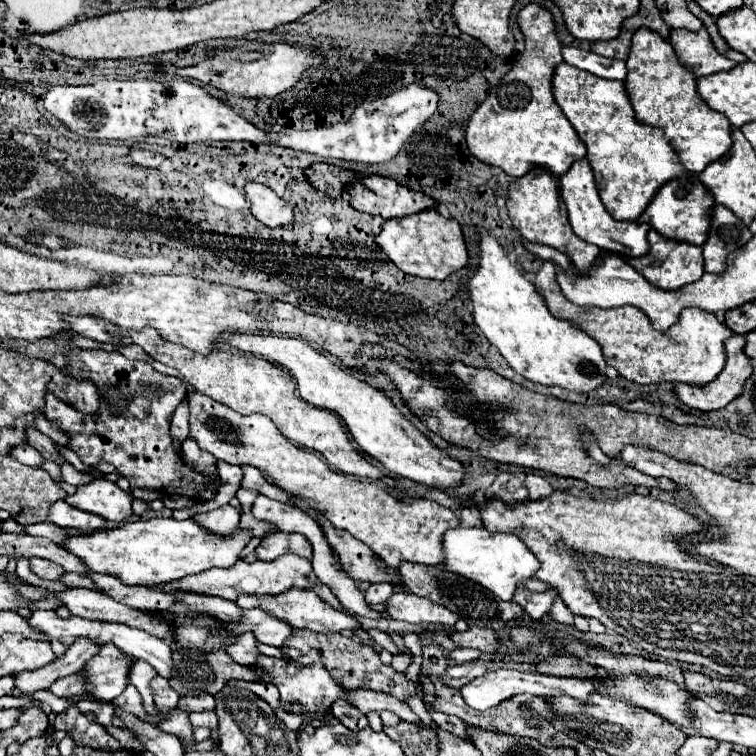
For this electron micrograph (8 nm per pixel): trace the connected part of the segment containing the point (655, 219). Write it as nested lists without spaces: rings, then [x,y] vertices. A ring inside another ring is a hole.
[[[683,175],[683,177],[671,179],[669,183],[665,183],[657,191],[653,201],[645,209],[641,221],[647,221],[653,229],[657,229],[661,235],[665,235],[669,239],[677,239],[677,241],[685,241],[685,243],[693,243],[693,245],[703,245],[705,239],[707,239],[707,233],[709,233],[709,219],[711,219],[713,207],[715,207],[715,199],[701,185],[697,175],[693,175],[693,177],[691,175]],[[679,187],[685,187],[689,191],[689,195],[685,199],[675,197],[675,191]]]

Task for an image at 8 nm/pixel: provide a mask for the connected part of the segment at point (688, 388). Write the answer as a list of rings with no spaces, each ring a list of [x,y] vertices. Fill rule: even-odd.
[[[731,335],[725,341],[727,363],[725,363],[725,369],[719,373],[719,377],[709,385],[679,383],[677,397],[685,405],[699,411],[721,409],[733,399],[737,399],[743,393],[745,381],[753,373],[751,359],[745,355],[743,347],[745,347],[745,335]]]

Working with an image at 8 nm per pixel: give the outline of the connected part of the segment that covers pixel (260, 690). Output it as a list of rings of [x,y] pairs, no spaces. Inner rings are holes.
[[[233,679],[229,685],[235,687],[235,689],[249,689],[249,691],[253,691],[253,693],[257,693],[257,697],[263,699],[263,701],[267,701],[273,709],[275,709],[275,707],[281,707],[279,691],[277,691],[277,687],[271,685],[271,683],[261,683],[261,681],[237,681],[237,679]]]

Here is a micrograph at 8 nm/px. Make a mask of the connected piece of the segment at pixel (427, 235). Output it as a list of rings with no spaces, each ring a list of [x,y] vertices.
[[[427,209],[411,217],[399,217],[385,221],[381,233],[375,239],[383,253],[405,273],[417,277],[429,277],[443,281],[451,273],[467,265],[467,249],[461,227],[455,219],[445,219],[437,209]]]

